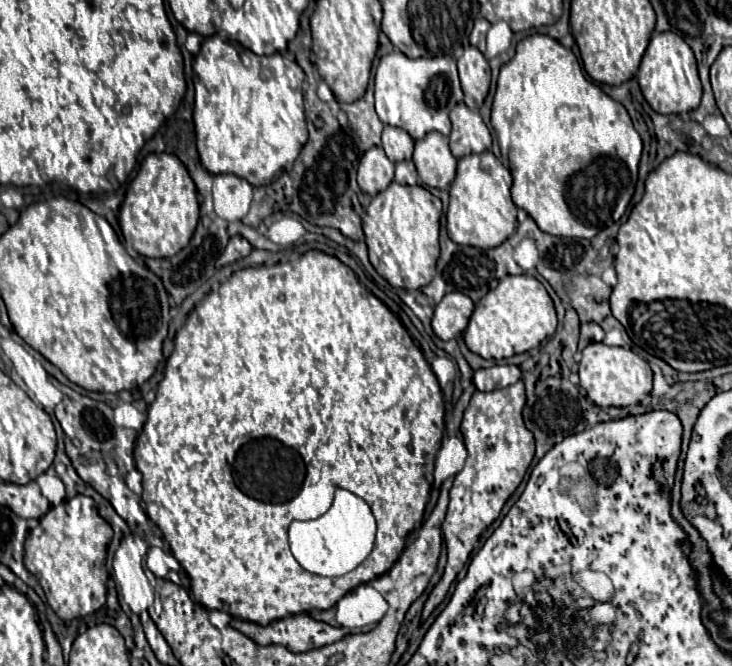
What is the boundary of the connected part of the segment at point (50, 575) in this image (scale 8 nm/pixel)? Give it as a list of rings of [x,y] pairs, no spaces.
[[[75,495],[73,499],[67,499],[59,503],[57,507],[51,507],[49,513],[39,519],[39,525],[33,531],[29,531],[24,543],[24,565],[29,569],[29,573],[33,573],[39,579],[39,585],[45,591],[47,603],[59,619],[83,617],[83,615],[95,613],[99,607],[105,605],[106,582],[109,579],[105,559],[107,559],[107,547],[111,543],[111,537],[113,537],[111,525],[99,515],[95,501],[85,495]]]

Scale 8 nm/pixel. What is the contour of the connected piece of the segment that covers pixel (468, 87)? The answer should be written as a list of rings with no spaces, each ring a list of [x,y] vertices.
[[[467,47],[461,59],[457,61],[461,89],[463,89],[464,103],[471,109],[479,109],[489,93],[491,83],[491,69],[483,53],[475,47]]]

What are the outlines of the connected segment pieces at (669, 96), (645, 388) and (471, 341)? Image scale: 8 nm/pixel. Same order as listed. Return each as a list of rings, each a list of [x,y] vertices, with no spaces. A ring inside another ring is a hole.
[[[671,31],[655,33],[651,37],[649,47],[647,47],[647,51],[641,59],[637,81],[639,81],[639,87],[641,87],[647,103],[657,113],[663,113],[663,115],[691,111],[701,101],[701,81],[699,81],[699,75],[697,75],[695,55],[693,55],[691,47],[679,35],[675,35]],[[687,67],[689,67],[689,73],[693,73],[691,75],[693,79],[687,75]]]
[[[589,343],[581,353],[579,385],[587,391],[589,399],[599,407],[627,407],[645,401],[651,393],[653,371],[649,363],[623,347],[609,347],[605,343]]]
[[[507,275],[503,281],[499,281],[499,285],[495,289],[491,289],[477,305],[475,305],[475,311],[469,319],[469,325],[463,333],[463,339],[465,339],[465,345],[481,355],[483,359],[507,359],[507,357],[513,357],[517,353],[525,353],[529,349],[535,349],[539,347],[539,343],[547,337],[551,337],[555,333],[555,327],[557,327],[557,315],[555,315],[555,307],[553,307],[553,301],[547,293],[547,289],[531,275]]]

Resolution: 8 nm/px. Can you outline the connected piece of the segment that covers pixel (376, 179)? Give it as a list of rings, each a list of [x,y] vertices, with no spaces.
[[[371,147],[359,163],[357,169],[357,183],[363,193],[377,195],[393,181],[395,165],[387,159],[381,147]]]

